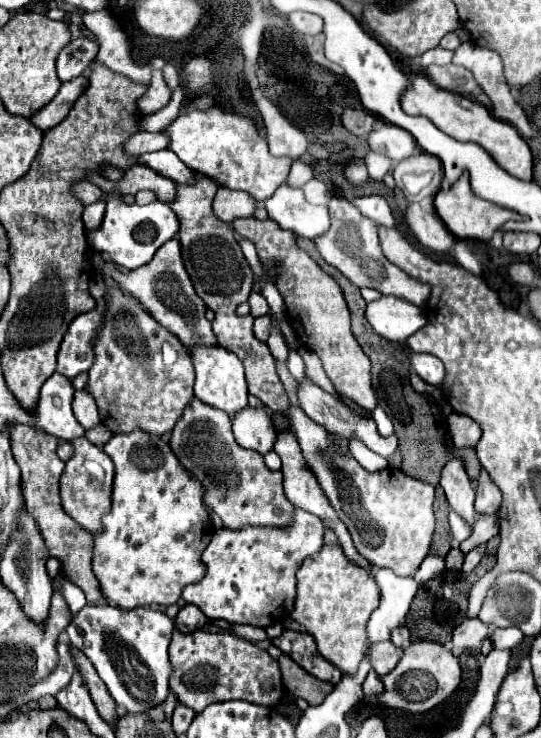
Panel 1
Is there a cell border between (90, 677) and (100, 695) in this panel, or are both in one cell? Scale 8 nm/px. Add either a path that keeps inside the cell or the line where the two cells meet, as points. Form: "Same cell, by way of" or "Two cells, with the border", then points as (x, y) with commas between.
Same cell, by way of (93, 687)

